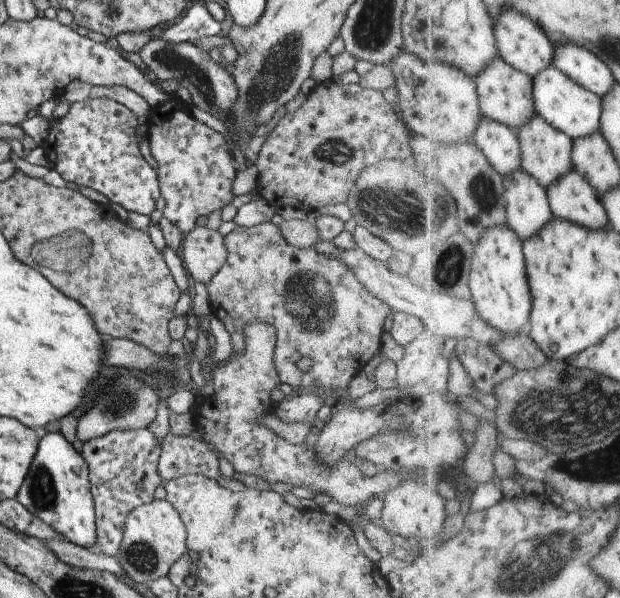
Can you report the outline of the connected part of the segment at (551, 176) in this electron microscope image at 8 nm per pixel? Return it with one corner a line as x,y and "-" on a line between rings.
539,113
533,116
525,126
521,126
517,133
519,142
521,142
522,168
531,176
535,176
541,186
547,189
575,169
573,164
574,139
567,136
565,132
553,128
545,118
541,118

